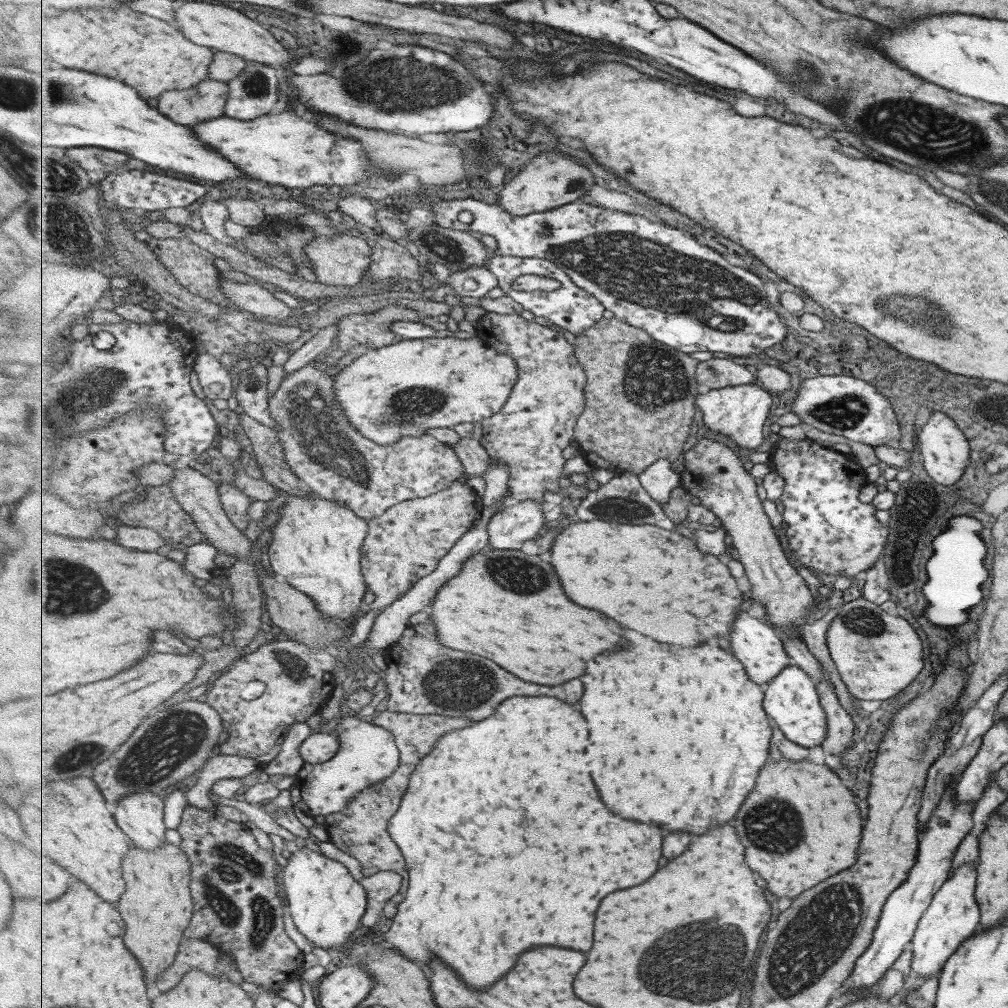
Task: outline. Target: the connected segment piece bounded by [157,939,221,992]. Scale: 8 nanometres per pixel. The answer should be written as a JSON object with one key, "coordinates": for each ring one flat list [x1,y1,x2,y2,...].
{"coordinates":[[185,939,179,947,177,960,173,962,171,970,159,978,159,982,157,982,159,990,165,992,165,990,175,988,183,980,183,976,195,968,205,970,211,976,220,975,221,973,217,970,219,952,220,950,217,947,207,941]]}

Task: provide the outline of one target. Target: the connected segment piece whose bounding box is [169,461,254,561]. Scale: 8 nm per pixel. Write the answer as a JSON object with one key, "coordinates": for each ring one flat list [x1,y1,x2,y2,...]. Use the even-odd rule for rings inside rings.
{"coordinates":[[180,461,174,466,176,476,173,477,173,480,170,480,169,484,179,504,195,520,197,526,199,526,198,530,205,536,204,543,215,546,220,553,237,556,236,558,241,561,249,560,251,548,254,547,254,544,231,521,231,517,223,506,218,484,207,476,203,476,201,472,184,466]]}

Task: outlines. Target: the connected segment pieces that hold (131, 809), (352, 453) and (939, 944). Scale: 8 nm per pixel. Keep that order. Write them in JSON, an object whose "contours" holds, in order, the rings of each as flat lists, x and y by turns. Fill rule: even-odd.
{"contours":[[[135,792,119,802,115,818,137,848,153,852,167,843,165,808,163,796,153,792]],[[319,361,289,372,280,387,269,399,272,418,278,423,279,439,285,451,287,463,300,478,304,486,317,496,345,504,363,519,371,519,385,514,387,509,406,500,425,498,449,488,461,479,466,469,452,445,441,442,429,433,423,436,404,436,391,446,377,444,367,436,355,432,344,416,344,409,335,398,335,376,329,376,326,369,318,370]],[[973,862,960,865,949,880,935,891,928,908,918,920,914,931,910,948,912,957,910,959,910,970,921,978,933,978,937,976,947,958,955,953,955,950,971,936,976,934,979,922,979,910,974,902,974,885,976,880]]]}

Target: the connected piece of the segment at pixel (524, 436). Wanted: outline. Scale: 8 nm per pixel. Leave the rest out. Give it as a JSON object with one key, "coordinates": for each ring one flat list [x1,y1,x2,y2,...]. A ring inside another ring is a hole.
{"coordinates":[[486,312,473,329,482,340,488,343,494,342,498,350,514,356,520,373,506,407,497,415,491,416,491,419,481,423,483,434,480,442,485,446,491,459,508,465,506,468,511,472,508,490,511,490,514,501,519,503,527,502,527,500,543,502,547,492,561,492,559,480,564,475,566,461,563,458,563,450,569,447,571,440,574,439,574,429,586,408,586,369,576,356,576,348,565,340,563,334,534,321,527,321,520,314]]}

